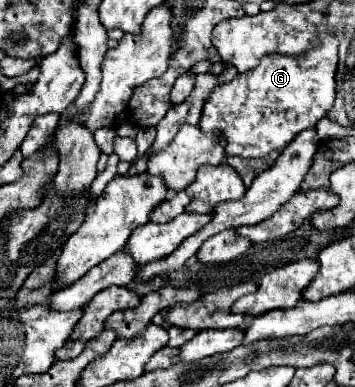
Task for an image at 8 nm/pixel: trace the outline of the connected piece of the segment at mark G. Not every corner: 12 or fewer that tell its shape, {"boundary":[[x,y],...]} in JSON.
{"boundary":[[338,39],[216,87],[202,131],[266,157],[334,105]]}

